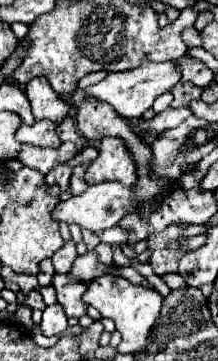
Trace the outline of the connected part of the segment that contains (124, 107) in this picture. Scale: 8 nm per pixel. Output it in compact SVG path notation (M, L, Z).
M159 62L159 64L141 64L139 68L133 68L133 70L127 70L127 72L113 72L113 74L107 74L105 80L101 80L99 84L87 88L85 92L83 90L77 90L73 94L73 100L71 100L71 106L77 108L85 96L95 96L97 100L103 100L107 104L111 104L121 116L125 116L127 120L133 120L133 118L141 118L141 114L145 110L149 110L155 102L155 98L163 92L169 92L177 82L181 80L181 70L177 68L175 62Z

